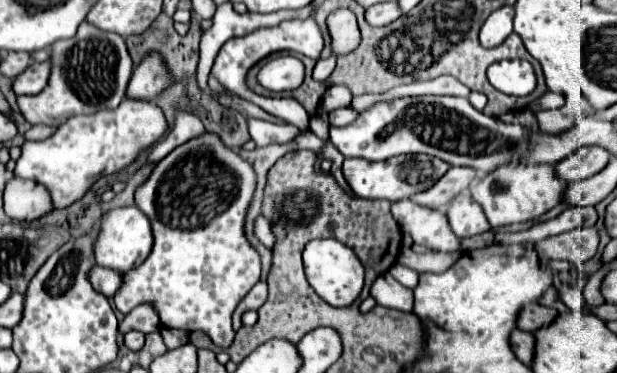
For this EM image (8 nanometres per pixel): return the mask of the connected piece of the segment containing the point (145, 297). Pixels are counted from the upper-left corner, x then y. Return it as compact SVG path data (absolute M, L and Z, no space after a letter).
M212 133L184 143L164 157L150 179L136 191L136 207L152 225L152 253L144 263L122 275L122 285L114 295L116 307L128 313L140 303L154 303L164 327L204 331L218 347L228 347L236 335L232 329L232 313L260 279L260 257L244 237L244 217L254 185L256 175L252 165L224 147Z

